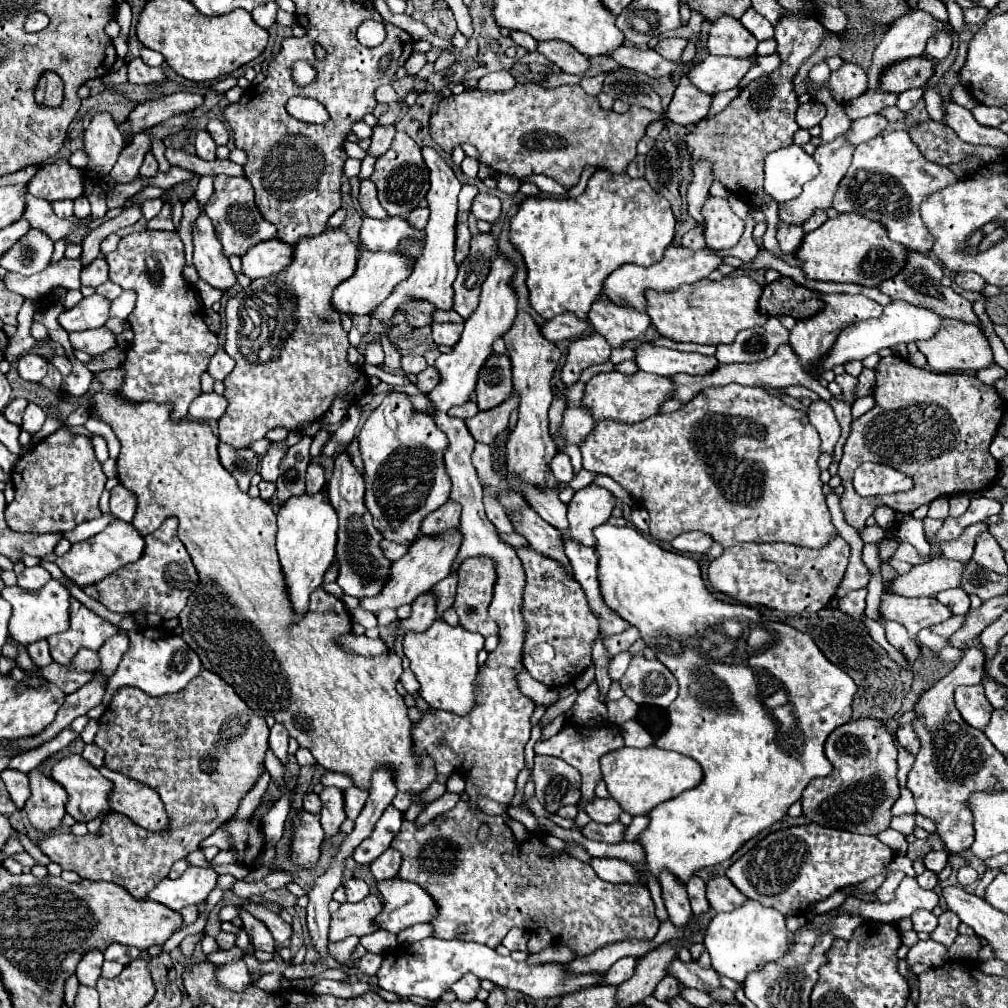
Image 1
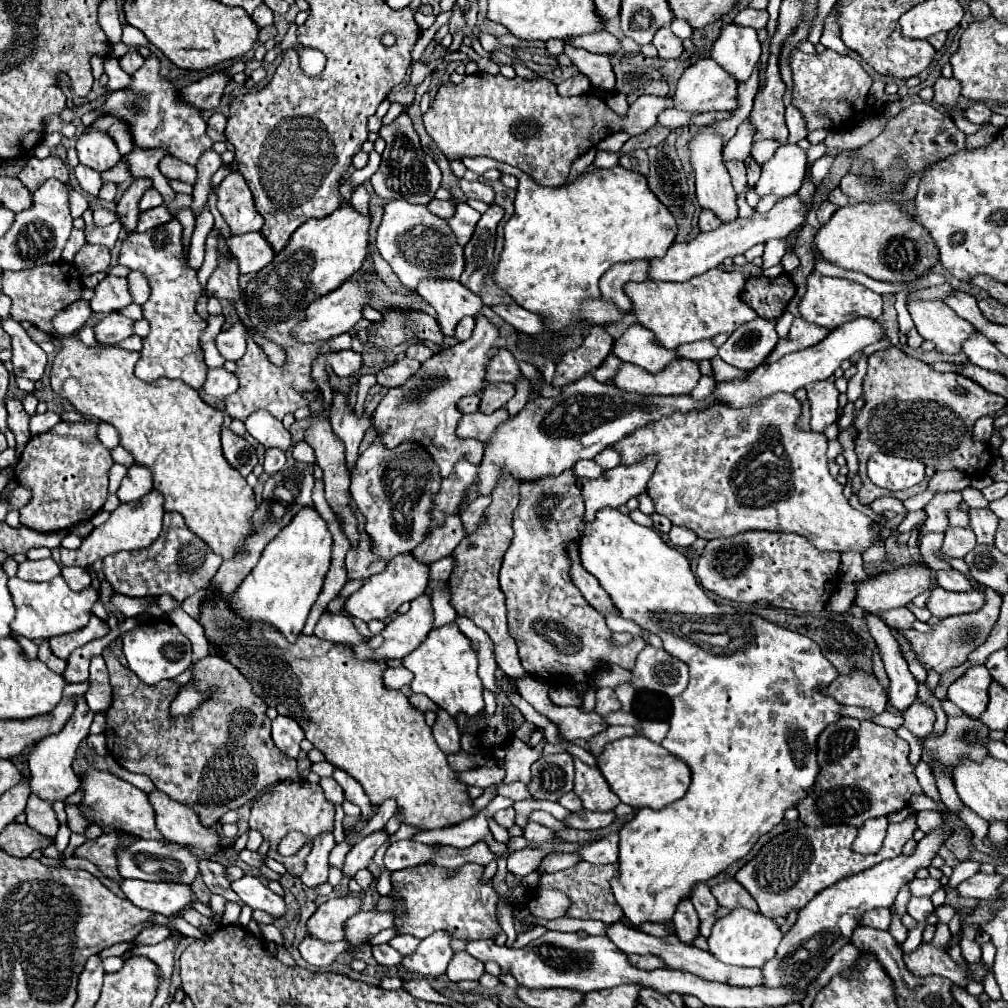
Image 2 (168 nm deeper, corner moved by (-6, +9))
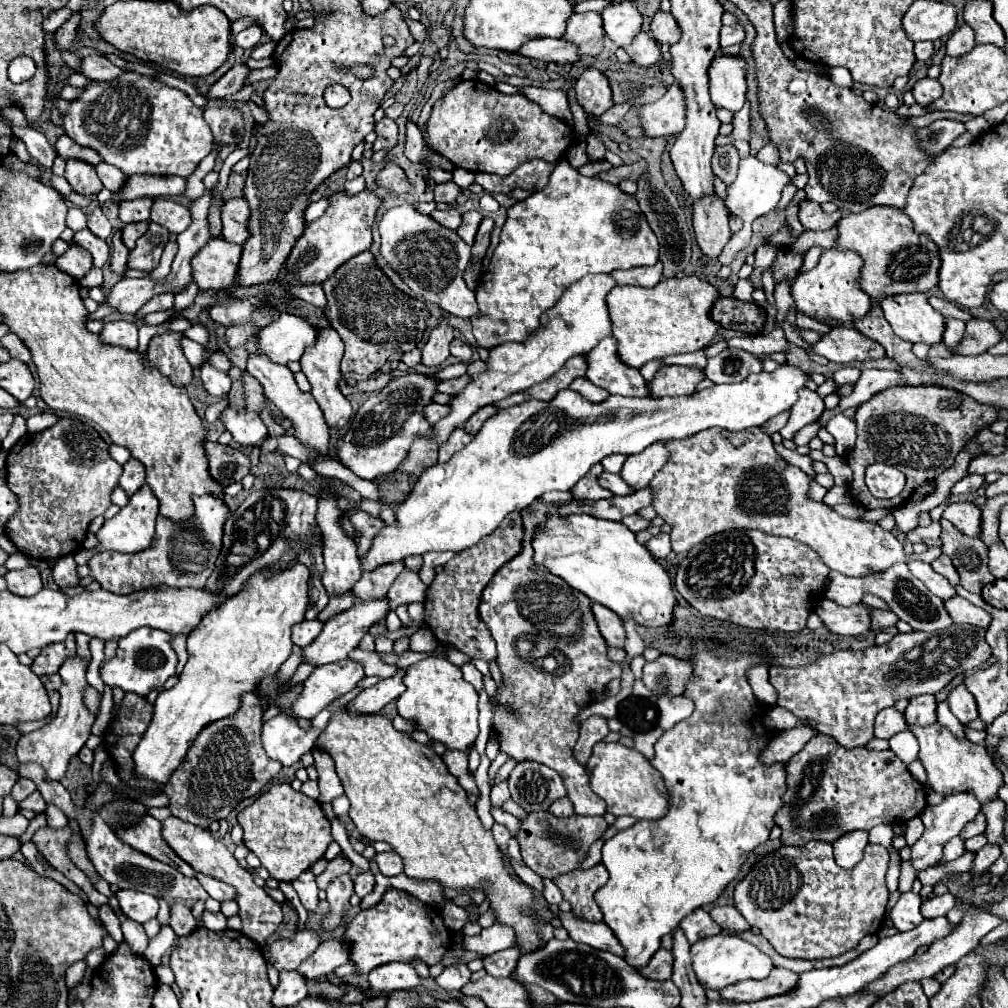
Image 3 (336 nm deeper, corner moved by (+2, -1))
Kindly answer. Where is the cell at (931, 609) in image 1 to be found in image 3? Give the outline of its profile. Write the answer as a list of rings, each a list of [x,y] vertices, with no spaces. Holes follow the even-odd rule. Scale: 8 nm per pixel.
[[[953,596],[953,598],[945,600],[945,606],[955,624],[973,624],[973,626],[987,628],[991,622],[989,612],[973,606],[969,600],[965,600],[961,596]]]

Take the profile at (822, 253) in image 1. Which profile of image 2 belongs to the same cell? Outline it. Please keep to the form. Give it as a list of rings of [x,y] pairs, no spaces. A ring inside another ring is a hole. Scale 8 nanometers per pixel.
[[[879,200],[875,204],[859,202],[839,208],[833,218],[817,232],[815,244],[823,258],[831,264],[863,272],[869,278],[885,282],[915,280],[929,272],[939,260],[935,240],[931,240],[929,252],[929,232],[919,222],[915,222],[913,216],[905,214],[895,202],[889,200]]]

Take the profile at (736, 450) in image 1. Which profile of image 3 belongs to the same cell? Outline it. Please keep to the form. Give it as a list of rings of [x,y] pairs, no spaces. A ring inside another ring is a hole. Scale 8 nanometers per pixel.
[[[763,426],[747,432],[703,430],[703,434],[693,434],[691,438],[683,438],[679,442],[665,442],[665,446],[669,450],[669,460],[653,476],[649,488],[653,494],[651,506],[655,508],[657,516],[671,526],[671,546],[675,554],[687,554],[691,546],[697,546],[705,538],[727,530],[763,530],[767,534],[787,536],[807,544],[831,570],[845,576],[865,576],[869,572],[887,570],[895,562],[919,560],[917,554],[905,556],[903,546],[893,532],[887,532],[879,524],[843,518],[825,502],[811,500],[811,478],[801,468],[789,464],[777,454],[773,440]]]

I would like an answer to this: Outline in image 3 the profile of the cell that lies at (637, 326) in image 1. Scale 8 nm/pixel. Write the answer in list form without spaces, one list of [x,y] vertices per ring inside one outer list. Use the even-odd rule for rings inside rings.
[[[657,262],[655,266],[641,266],[641,268],[627,268],[627,270],[615,270],[611,272],[611,278],[615,278],[617,284],[629,284],[629,286],[655,286],[661,280],[663,266]]]

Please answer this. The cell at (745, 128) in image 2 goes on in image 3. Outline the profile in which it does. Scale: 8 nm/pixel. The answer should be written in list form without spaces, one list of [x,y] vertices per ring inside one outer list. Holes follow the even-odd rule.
[[[749,100],[747,104],[735,112],[733,116],[733,132],[729,136],[717,136],[717,144],[723,146],[723,144],[731,144],[733,140],[745,140],[749,142],[751,140],[751,122],[749,122]]]

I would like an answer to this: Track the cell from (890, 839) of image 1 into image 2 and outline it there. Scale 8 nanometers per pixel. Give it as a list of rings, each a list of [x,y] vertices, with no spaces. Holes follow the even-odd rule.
[[[873,818],[863,822],[863,826],[857,832],[857,838],[853,840],[851,848],[859,854],[873,854],[873,846],[879,846],[883,842],[885,830],[887,830],[887,818]]]

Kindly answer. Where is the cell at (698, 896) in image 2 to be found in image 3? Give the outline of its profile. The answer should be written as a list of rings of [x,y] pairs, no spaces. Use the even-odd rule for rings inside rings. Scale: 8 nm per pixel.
[[[693,910],[689,916],[685,916],[679,924],[679,928],[685,932],[687,940],[691,944],[695,944],[699,938],[705,938],[705,936],[713,936],[713,934],[719,934],[721,932],[721,926],[703,910]]]

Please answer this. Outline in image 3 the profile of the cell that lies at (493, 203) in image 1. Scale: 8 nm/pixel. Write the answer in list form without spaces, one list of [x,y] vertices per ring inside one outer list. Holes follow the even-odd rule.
[[[445,182],[445,184],[437,184],[435,188],[435,202],[445,202],[445,204],[455,204],[457,196],[463,190],[455,184],[455,182]]]

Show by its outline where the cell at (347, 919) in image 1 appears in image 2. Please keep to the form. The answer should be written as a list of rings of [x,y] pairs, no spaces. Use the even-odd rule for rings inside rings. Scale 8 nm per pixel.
[[[345,896],[331,898],[323,902],[317,912],[307,920],[307,936],[321,942],[339,942],[343,940],[343,924],[355,912],[359,912],[361,898]]]

